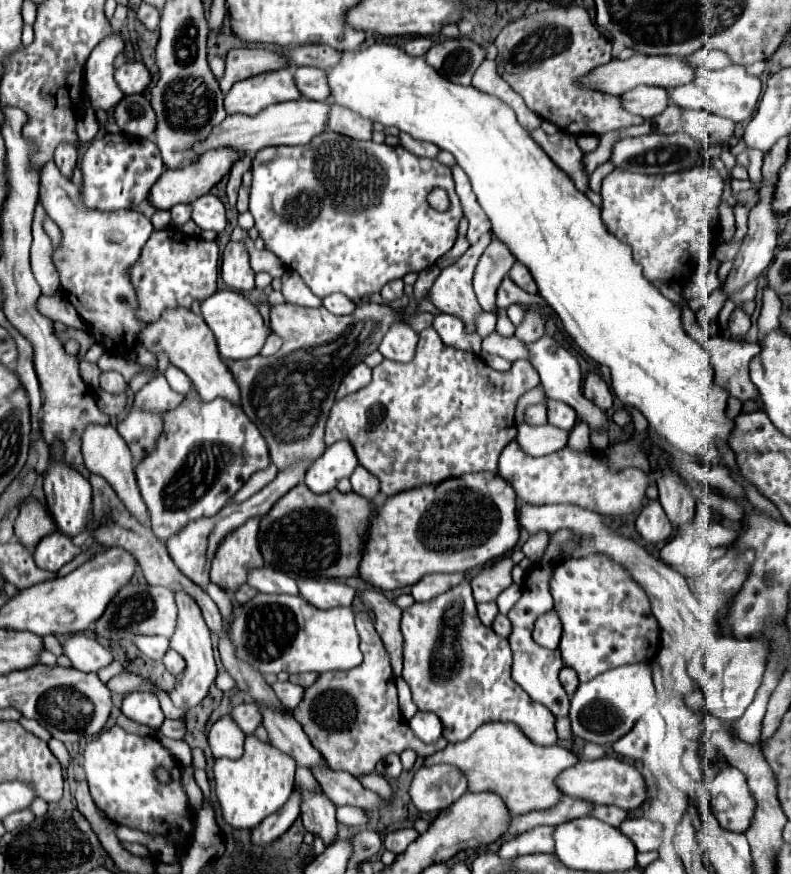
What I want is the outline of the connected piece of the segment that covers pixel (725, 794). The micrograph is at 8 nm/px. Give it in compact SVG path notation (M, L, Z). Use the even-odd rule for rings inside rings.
M725 765L709 779L713 813L723 829L747 829L755 815L755 797L747 789L747 777L731 765Z

